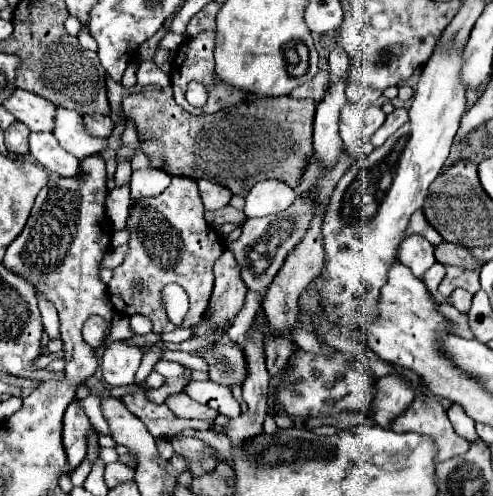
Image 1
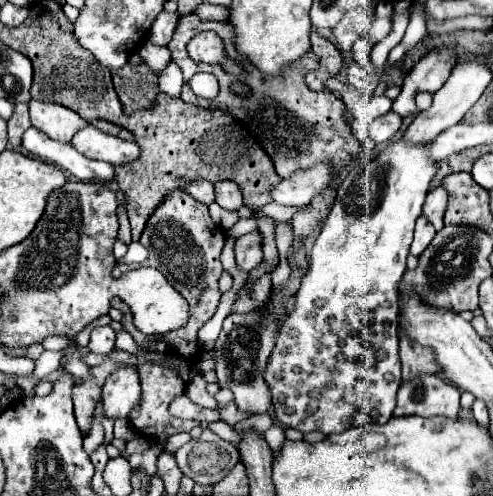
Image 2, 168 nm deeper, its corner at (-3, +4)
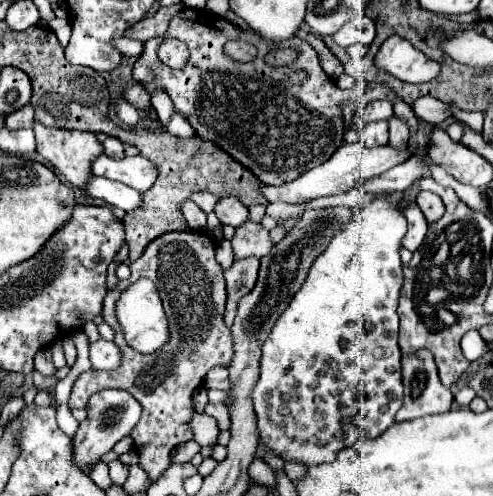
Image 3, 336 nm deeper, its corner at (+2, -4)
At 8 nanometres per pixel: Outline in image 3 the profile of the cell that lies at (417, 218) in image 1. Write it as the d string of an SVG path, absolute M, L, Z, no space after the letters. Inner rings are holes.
M419 192L417 194L417 206L425 214L427 222L437 222L443 216L443 212L445 212L443 200L437 194L433 194L433 192Z

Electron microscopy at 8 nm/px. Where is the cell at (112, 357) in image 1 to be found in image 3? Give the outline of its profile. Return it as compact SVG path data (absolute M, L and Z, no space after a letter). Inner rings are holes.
M103 390L93 394L87 402L87 420L79 424L75 436L71 438L73 464L79 470L85 470L95 462L99 462L101 456L105 456L121 438L125 438L133 430L139 416L141 416L141 404L129 392Z

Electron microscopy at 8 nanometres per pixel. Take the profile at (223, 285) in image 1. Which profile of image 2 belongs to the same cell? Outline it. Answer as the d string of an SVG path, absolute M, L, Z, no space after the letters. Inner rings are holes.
M250 232L246 236L240 236L236 240L236 266L242 272L250 272L254 270L260 262L262 262L262 246L260 246L260 234L258 232Z

